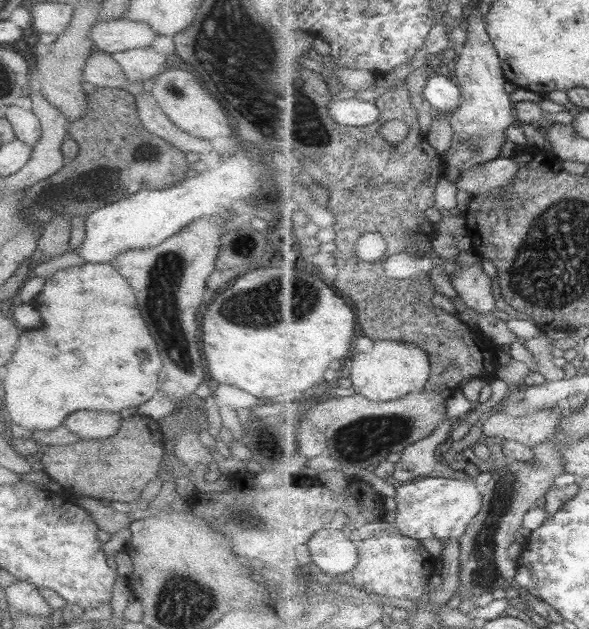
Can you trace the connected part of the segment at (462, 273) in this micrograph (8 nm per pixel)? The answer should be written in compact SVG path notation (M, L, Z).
M459 264L452 276L454 287L458 294L470 304L470 309L484 313L492 313L492 310L496 310L498 300L494 296L492 278L482 266Z

